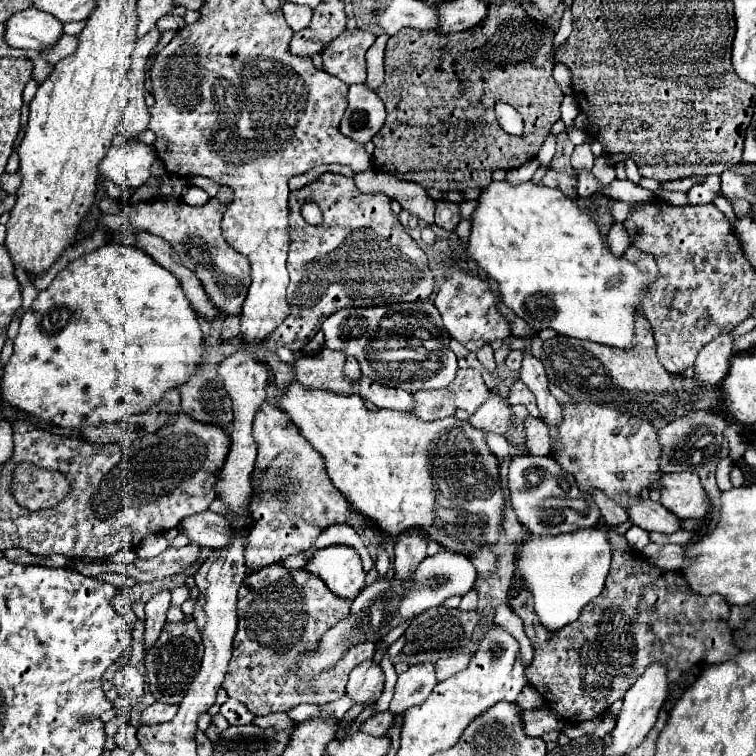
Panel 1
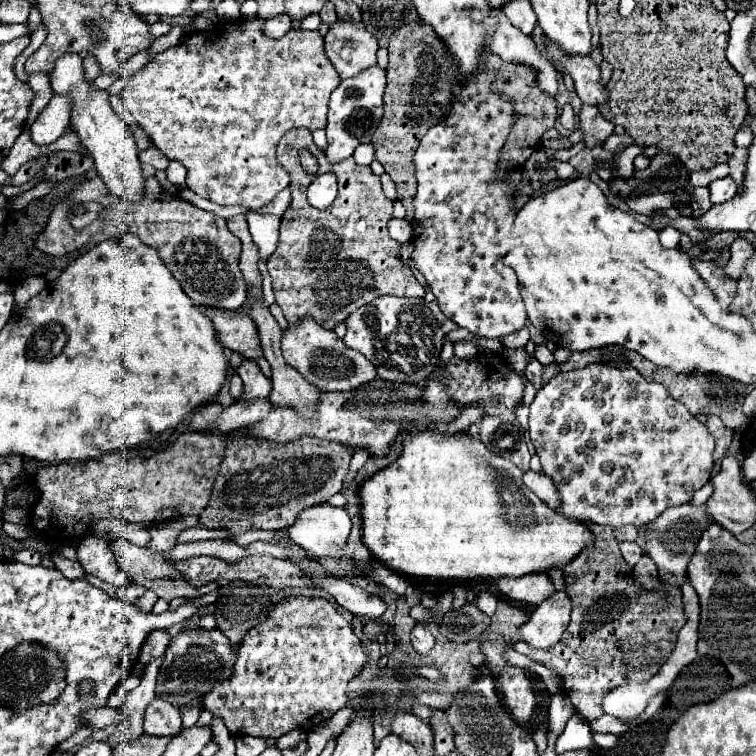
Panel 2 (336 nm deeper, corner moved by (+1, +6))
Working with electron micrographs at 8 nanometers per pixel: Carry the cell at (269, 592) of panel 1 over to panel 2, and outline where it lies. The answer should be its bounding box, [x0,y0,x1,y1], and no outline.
[202,596,368,738]

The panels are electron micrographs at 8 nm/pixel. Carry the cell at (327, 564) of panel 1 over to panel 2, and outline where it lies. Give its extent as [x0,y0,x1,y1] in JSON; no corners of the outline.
[288,504,350,558]

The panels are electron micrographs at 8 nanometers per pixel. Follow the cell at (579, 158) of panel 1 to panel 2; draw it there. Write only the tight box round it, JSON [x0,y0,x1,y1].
[580,104,614,148]

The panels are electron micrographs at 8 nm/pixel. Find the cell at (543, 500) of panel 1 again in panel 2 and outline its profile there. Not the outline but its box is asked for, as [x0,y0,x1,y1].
[524,470,560,510]

